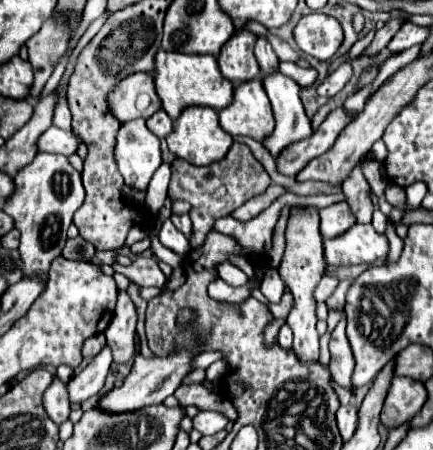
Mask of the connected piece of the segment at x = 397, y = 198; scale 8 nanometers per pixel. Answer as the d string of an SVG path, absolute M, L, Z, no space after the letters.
M398 184L386 186L384 196L386 196L386 200L388 200L394 208L400 208L400 210L406 212L406 192L404 192L402 186L398 186Z

